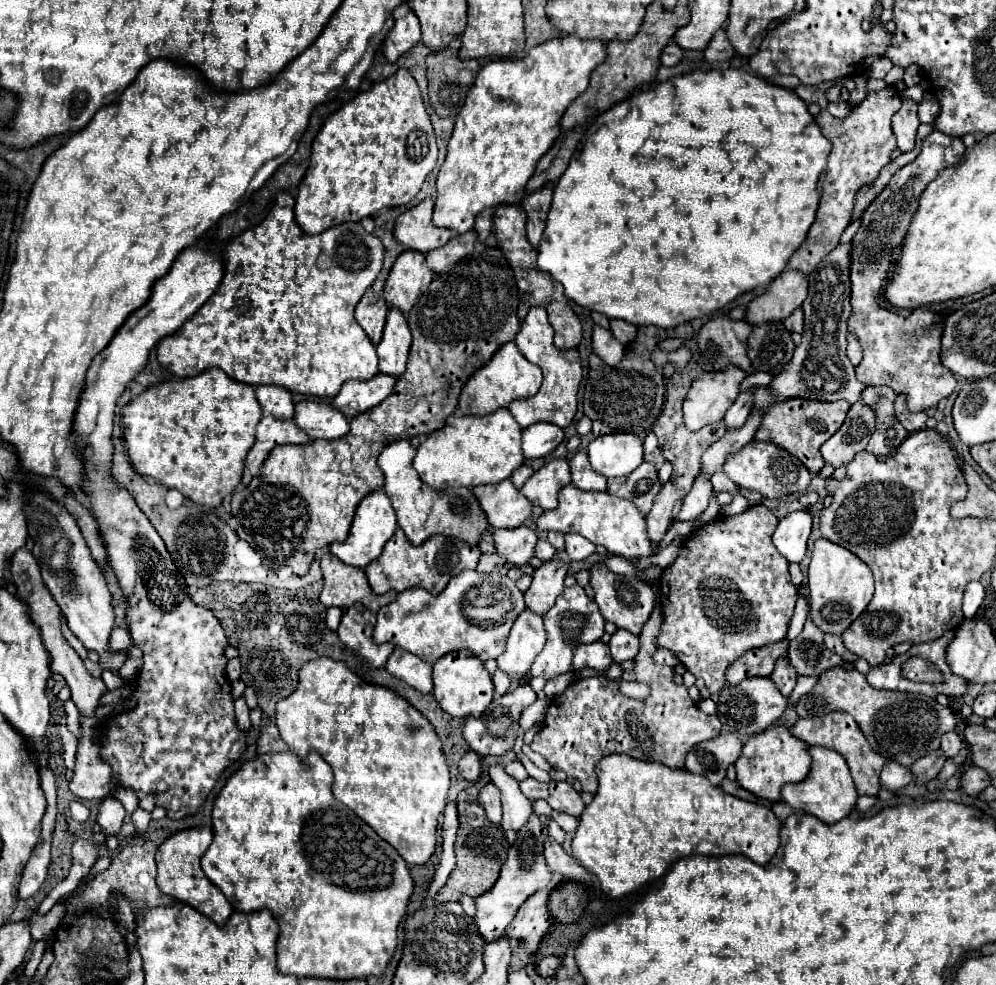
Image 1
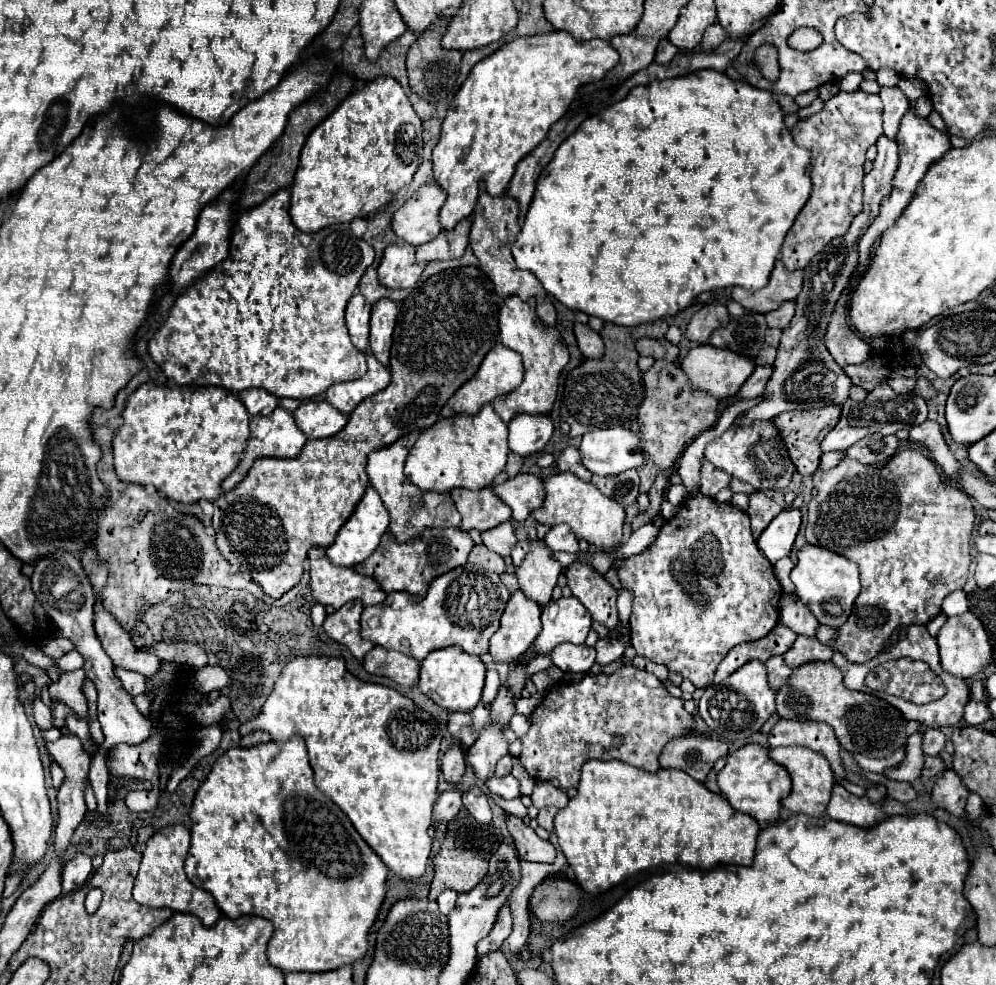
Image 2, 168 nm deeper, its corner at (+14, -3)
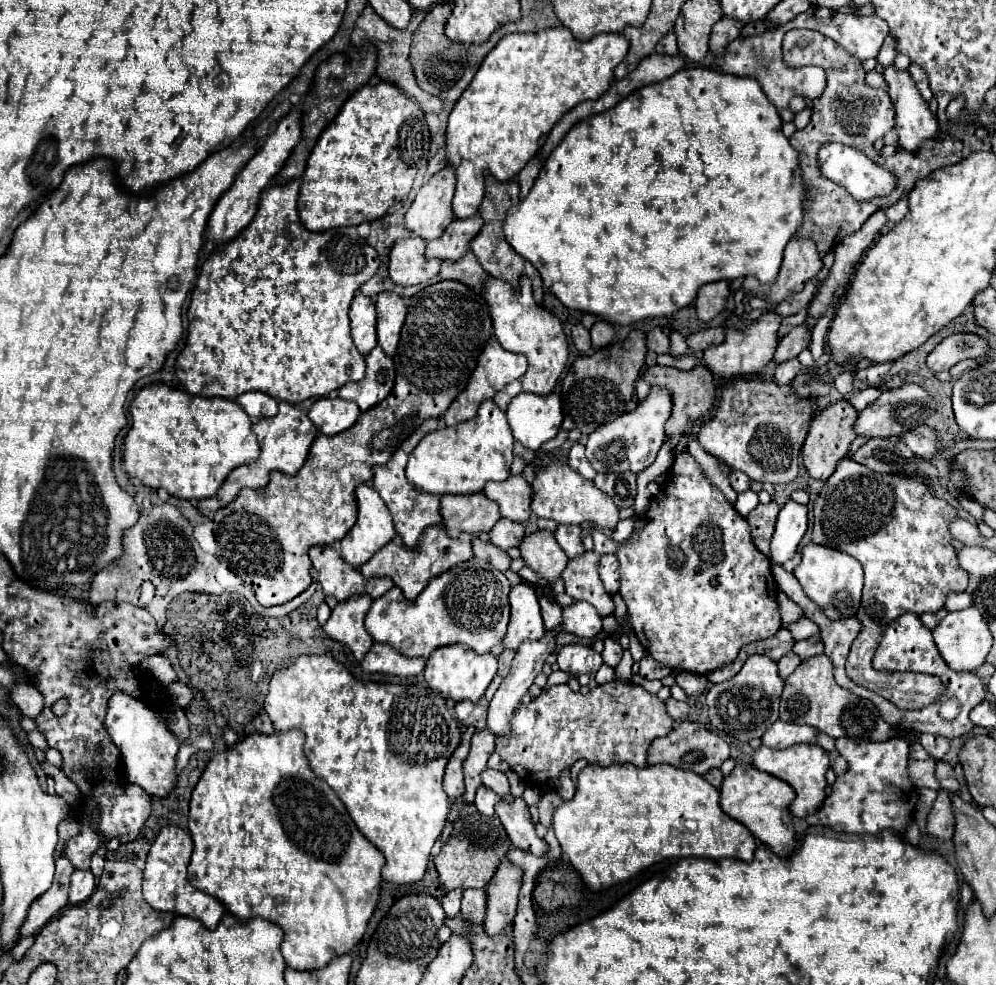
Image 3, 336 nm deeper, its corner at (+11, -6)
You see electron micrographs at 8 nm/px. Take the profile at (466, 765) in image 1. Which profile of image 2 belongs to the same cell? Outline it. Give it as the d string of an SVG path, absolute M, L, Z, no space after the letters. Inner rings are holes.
M460 745L450 747L444 757L442 757L442 775L448 783L456 785L466 773L466 761L464 761L464 751Z

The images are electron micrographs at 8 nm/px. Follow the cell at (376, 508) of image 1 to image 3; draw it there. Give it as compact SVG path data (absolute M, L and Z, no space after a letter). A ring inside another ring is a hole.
M361 484L357 490L355 490L355 500L357 500L357 522L355 526L347 532L347 536L339 542L339 550L341 550L341 556L347 564L359 568L361 564L365 564L367 560L371 560L371 556L381 550L387 542L391 542L391 538L395 536L395 528L393 528L393 522L391 522L391 514L385 506L385 502L379 498L379 494L369 486L369 484Z

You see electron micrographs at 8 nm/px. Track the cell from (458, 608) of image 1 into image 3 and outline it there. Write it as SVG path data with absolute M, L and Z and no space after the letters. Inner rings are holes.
M471 558L431 578L415 602L405 600L397 586L391 588L385 596L373 600L365 618L365 628L373 640L385 642L405 656L427 658L437 646L457 642L467 644L477 654L487 654L507 632L509 588L511 584L503 572L489 562Z

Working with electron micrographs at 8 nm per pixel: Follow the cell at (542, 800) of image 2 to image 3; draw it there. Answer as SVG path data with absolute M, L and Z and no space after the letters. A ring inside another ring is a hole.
M569 770L561 772L561 776L559 776L559 788L557 790L559 790L559 794L561 794L563 800L569 800L575 794L575 784L573 784L573 780L569 776Z

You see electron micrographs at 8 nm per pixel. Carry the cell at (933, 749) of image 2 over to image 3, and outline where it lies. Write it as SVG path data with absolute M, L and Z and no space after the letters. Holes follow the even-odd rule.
M921 734L919 742L925 748L925 752L937 760L941 760L945 756L945 752L949 750L949 740L943 736L937 736L937 734Z

